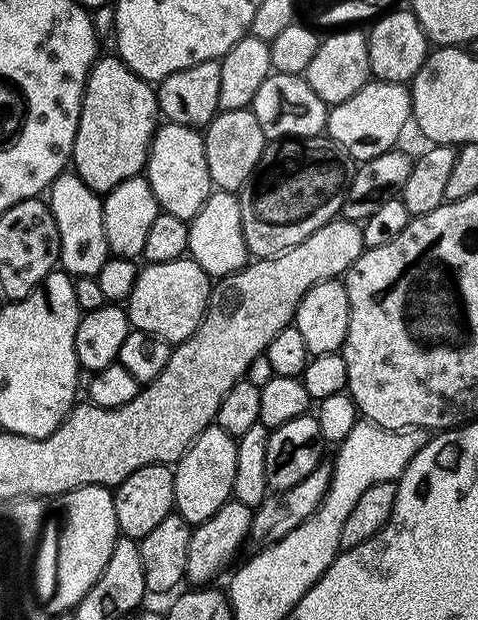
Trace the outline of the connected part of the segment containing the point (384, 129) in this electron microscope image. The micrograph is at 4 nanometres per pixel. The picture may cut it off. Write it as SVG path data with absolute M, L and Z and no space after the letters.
M374 78L362 85L353 96L328 108L327 135L350 160L374 159L398 146L399 132L412 113L410 88L405 83Z

